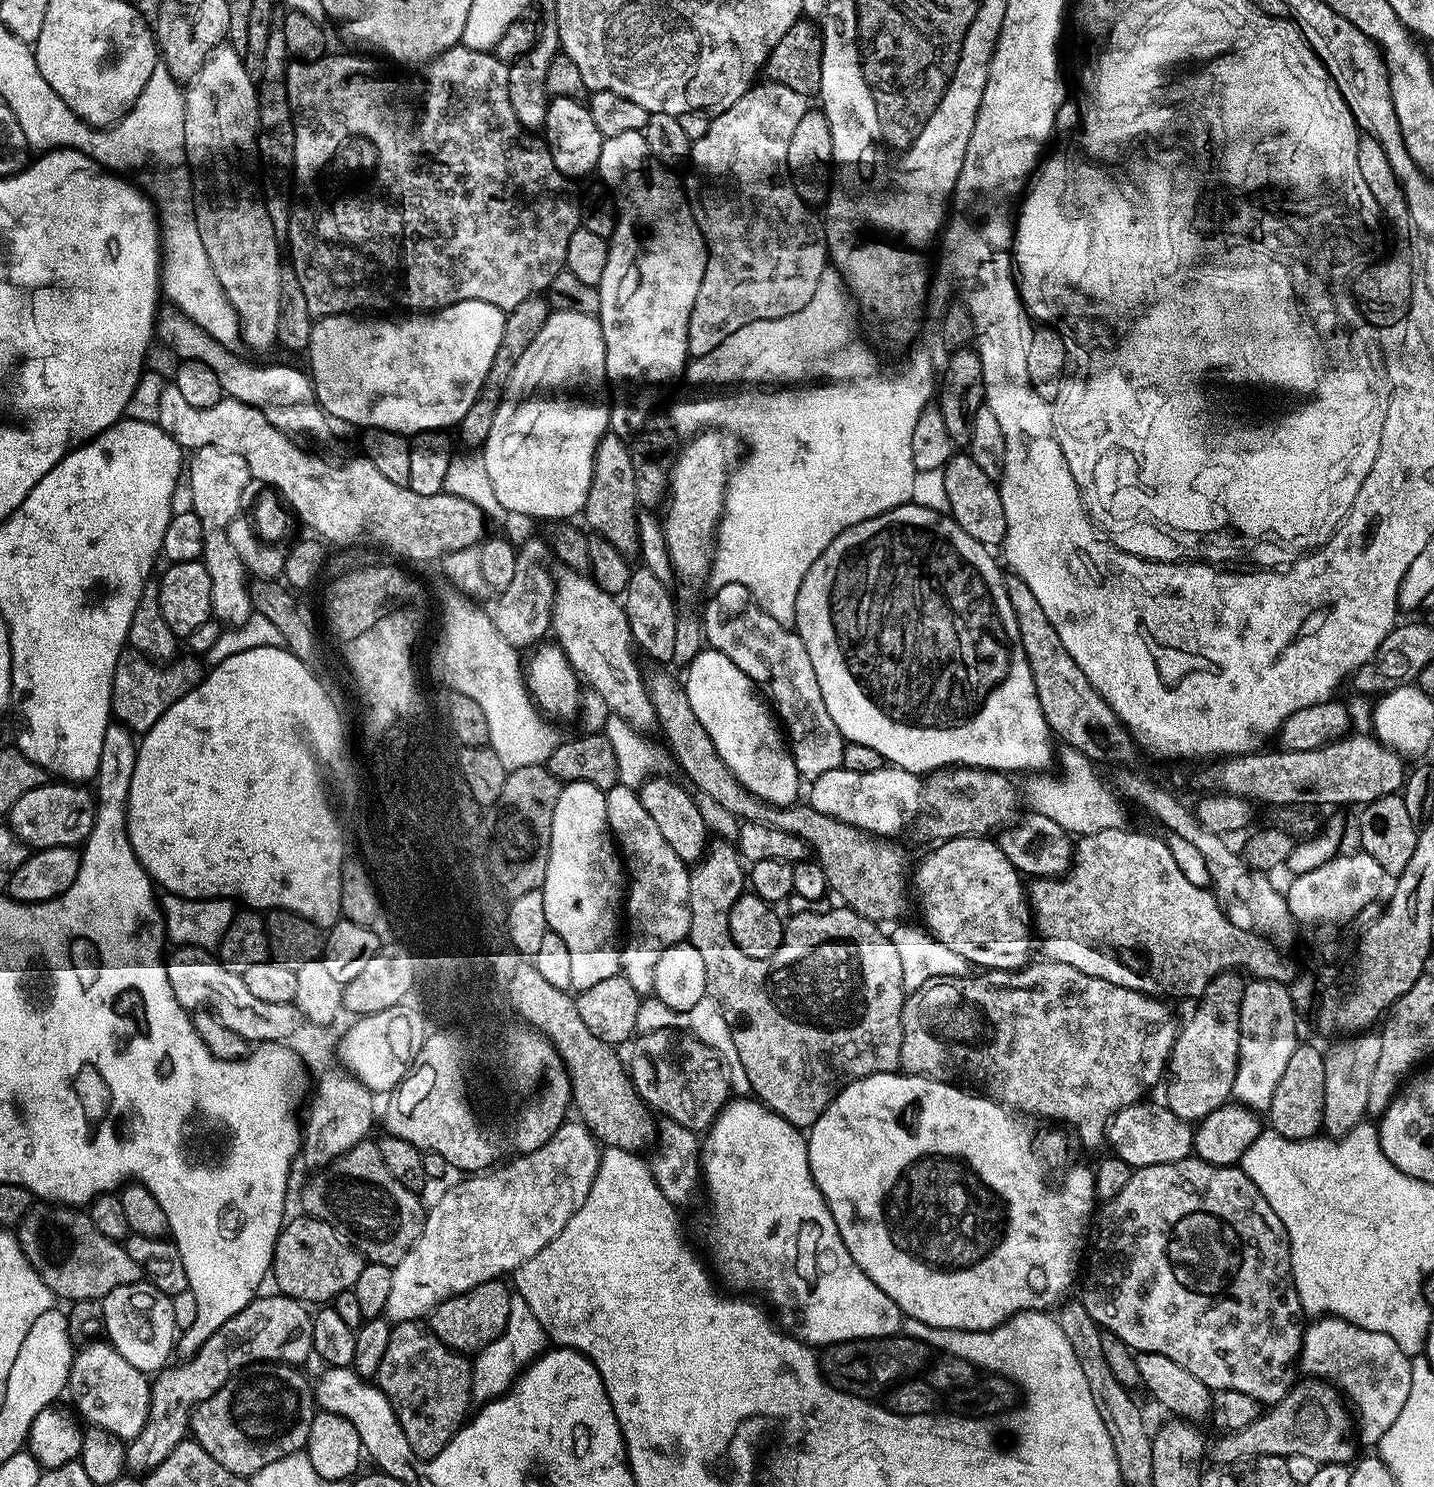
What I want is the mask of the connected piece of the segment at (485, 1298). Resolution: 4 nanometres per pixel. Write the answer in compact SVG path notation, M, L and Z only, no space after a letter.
M503 1279L487 1280L448 1300L441 1300L430 1313L430 1327L438 1339L461 1354L475 1354L502 1334L510 1314L513 1293Z

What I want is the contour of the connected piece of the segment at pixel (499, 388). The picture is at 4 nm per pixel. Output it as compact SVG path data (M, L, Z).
M537 294L528 296L526 302L518 302L518 306L514 306L514 310L505 315L502 343L499 344L498 351L494 354L494 362L490 362L486 382L482 382L482 390L478 390L478 398L474 398L474 406L470 406L470 410L466 410L466 415L460 419L458 425L460 440L468 447L465 449L476 450L486 442L486 438L490 434L490 425L494 422L494 414L498 414L498 406L502 402L504 391L510 382L510 374L514 374L514 366L518 366L518 358L522 358L526 346L530 346L530 342L534 342L538 330L542 330L549 311L547 299L543 295Z

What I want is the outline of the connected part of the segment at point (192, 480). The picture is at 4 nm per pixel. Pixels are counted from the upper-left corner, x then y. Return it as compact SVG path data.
M218 446L195 449L186 464L186 484L188 480L188 488L192 491L190 508L198 514L198 522L202 522L202 562L206 566L206 574L210 574L212 616L224 626L244 625L254 611L244 564L227 538L227 528L232 520L241 515L240 499L249 479L248 463L238 454L222 450Z

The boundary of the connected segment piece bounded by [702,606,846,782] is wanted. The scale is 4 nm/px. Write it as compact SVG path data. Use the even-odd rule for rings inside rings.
M749 606L745 612L723 620L714 613L703 613L704 639L707 647L718 650L750 678L770 701L794 758L794 766L805 781L816 780L822 774L844 763L845 739L834 726L834 718L826 710L818 690L818 678L810 666L810 654L802 646L802 638L792 628L783 628L761 608Z

